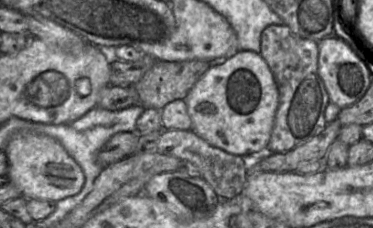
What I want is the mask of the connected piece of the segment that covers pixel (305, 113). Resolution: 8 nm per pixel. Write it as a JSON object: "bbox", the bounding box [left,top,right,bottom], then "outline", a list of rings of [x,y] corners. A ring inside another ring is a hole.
{"bbox":[260,24,330,152],"outline":[[[285,24],[270,25],[261,34],[260,55],[268,64],[279,93],[279,105],[266,152],[287,152],[318,135],[327,125],[324,112],[330,100],[318,75],[318,42],[296,35]]]}

